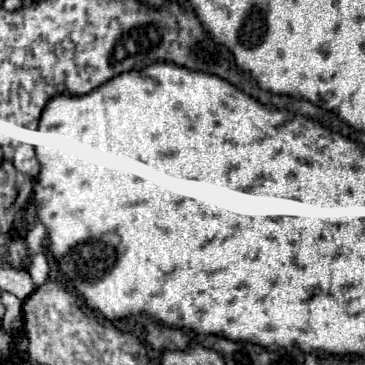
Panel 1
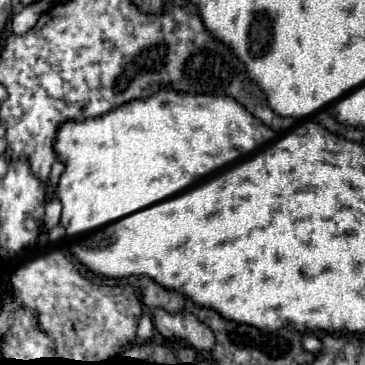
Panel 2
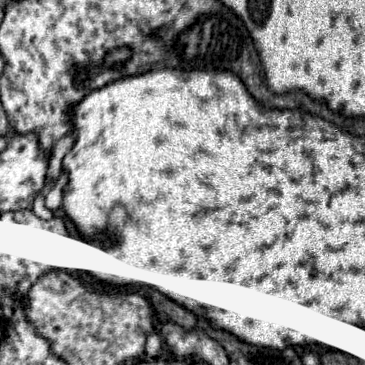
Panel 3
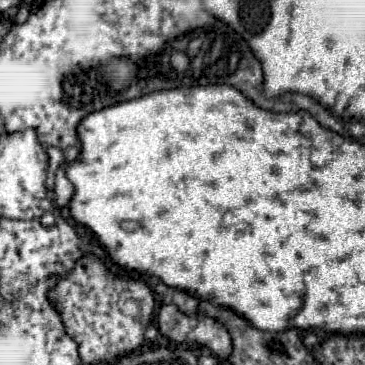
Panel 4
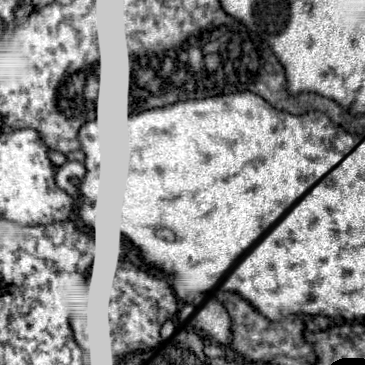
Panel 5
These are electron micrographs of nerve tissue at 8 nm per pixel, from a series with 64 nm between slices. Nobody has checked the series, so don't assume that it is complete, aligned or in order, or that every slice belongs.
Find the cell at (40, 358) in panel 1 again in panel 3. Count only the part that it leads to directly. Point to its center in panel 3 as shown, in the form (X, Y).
(102, 330)

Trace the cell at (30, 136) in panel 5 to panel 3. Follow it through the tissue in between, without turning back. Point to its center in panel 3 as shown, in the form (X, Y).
(19, 174)

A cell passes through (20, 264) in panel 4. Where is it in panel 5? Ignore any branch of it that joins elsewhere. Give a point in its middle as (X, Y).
(24, 285)

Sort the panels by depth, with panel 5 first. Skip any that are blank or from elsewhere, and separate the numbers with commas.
5, 4, 3, 2, 1

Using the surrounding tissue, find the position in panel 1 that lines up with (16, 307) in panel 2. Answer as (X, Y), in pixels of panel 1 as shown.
(26, 330)

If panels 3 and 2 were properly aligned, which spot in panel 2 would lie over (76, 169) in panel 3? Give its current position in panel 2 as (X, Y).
(79, 196)

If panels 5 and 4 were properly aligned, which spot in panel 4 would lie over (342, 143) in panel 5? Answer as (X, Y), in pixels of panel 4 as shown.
(330, 139)

